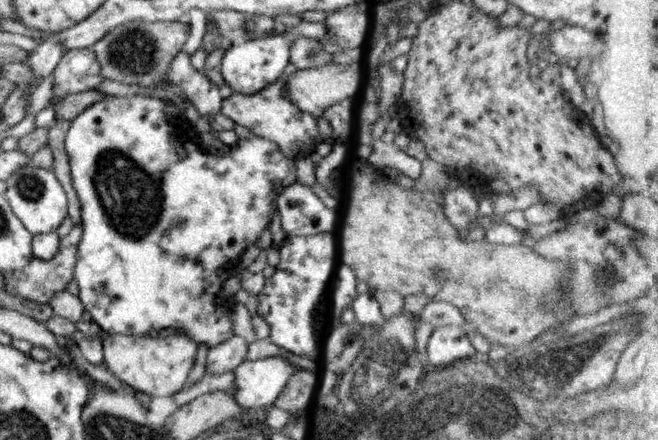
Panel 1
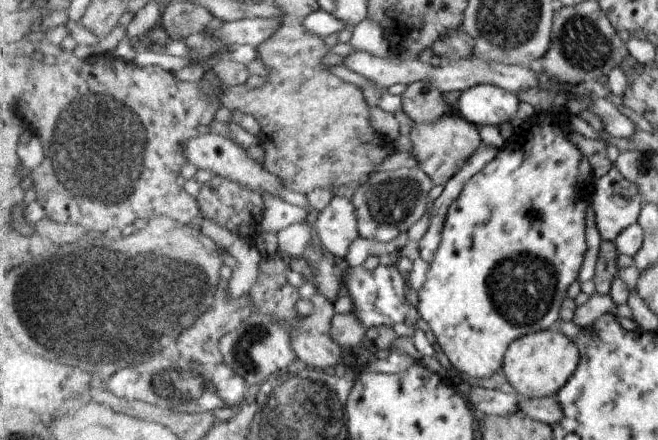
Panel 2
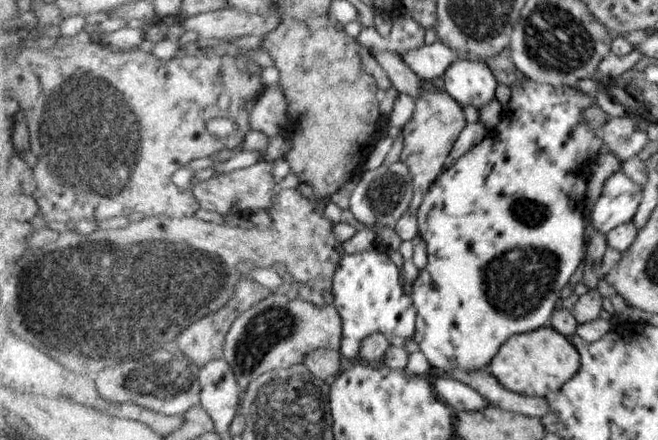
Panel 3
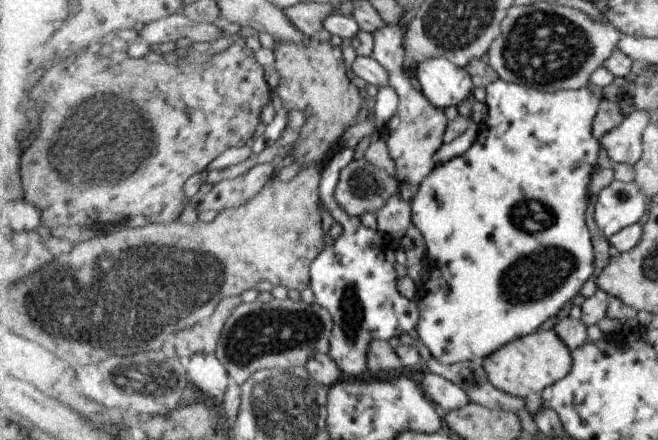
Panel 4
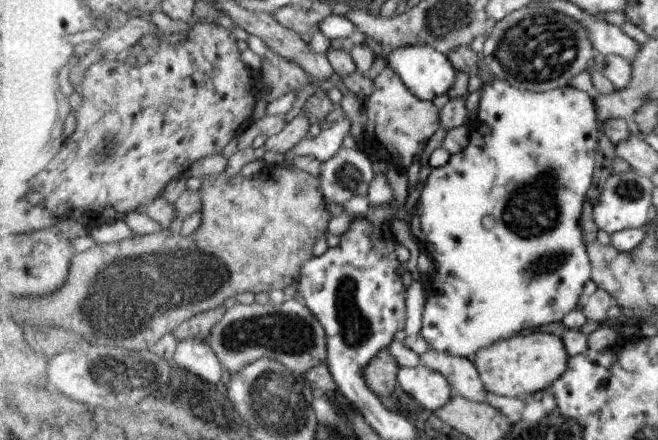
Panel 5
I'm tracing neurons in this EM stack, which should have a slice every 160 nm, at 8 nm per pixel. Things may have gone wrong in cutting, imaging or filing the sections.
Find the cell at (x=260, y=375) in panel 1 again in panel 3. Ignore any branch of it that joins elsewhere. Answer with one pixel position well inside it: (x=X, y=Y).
(x=464, y=398)

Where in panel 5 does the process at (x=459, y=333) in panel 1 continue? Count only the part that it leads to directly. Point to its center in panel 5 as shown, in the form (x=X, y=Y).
(x=198, y=356)

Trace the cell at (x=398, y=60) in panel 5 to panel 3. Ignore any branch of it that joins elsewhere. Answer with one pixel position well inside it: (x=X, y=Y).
(x=473, y=82)

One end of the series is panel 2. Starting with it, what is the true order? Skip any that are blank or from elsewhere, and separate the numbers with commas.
2, 3, 4, 5, 1

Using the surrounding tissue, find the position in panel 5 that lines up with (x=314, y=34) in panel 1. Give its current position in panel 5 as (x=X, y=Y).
(x=353, y=32)

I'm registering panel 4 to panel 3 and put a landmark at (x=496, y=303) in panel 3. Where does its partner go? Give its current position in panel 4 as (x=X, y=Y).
(x=502, y=305)

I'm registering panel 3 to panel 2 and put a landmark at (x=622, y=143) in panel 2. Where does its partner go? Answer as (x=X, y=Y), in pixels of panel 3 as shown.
(x=625, y=137)

